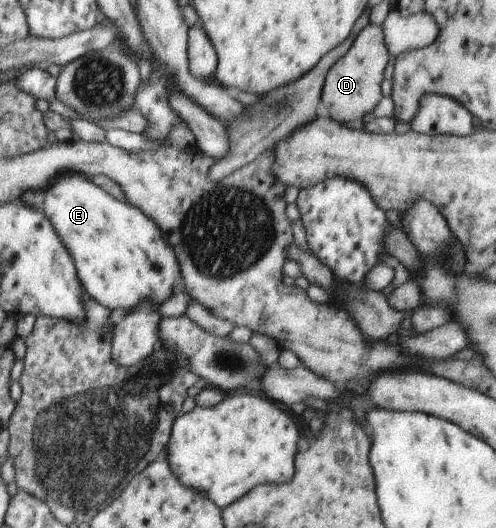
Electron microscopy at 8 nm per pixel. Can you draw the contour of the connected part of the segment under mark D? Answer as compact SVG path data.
M367 24L356 35L347 53L327 72L320 101L329 109L329 115L333 120L343 125L354 119L362 119L366 113L373 112L373 108L383 98L381 82L390 56L382 27Z

